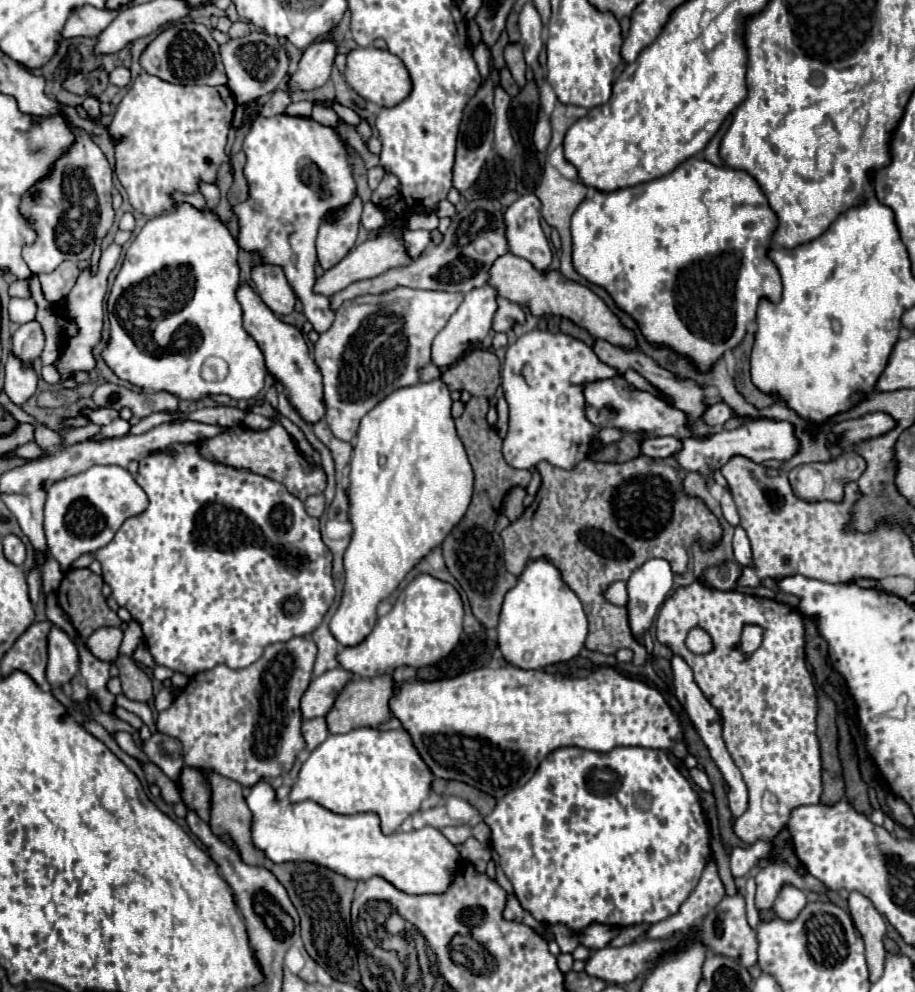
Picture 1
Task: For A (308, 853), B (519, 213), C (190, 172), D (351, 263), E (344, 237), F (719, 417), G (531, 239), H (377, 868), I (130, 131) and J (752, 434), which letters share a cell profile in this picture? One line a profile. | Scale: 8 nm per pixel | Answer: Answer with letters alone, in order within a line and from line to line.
A H
B G
C I
D
E
F
J

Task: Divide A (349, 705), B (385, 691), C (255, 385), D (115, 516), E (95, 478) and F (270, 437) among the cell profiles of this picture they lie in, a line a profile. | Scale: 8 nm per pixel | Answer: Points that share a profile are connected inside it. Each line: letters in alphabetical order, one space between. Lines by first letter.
A B
C
D E
F

